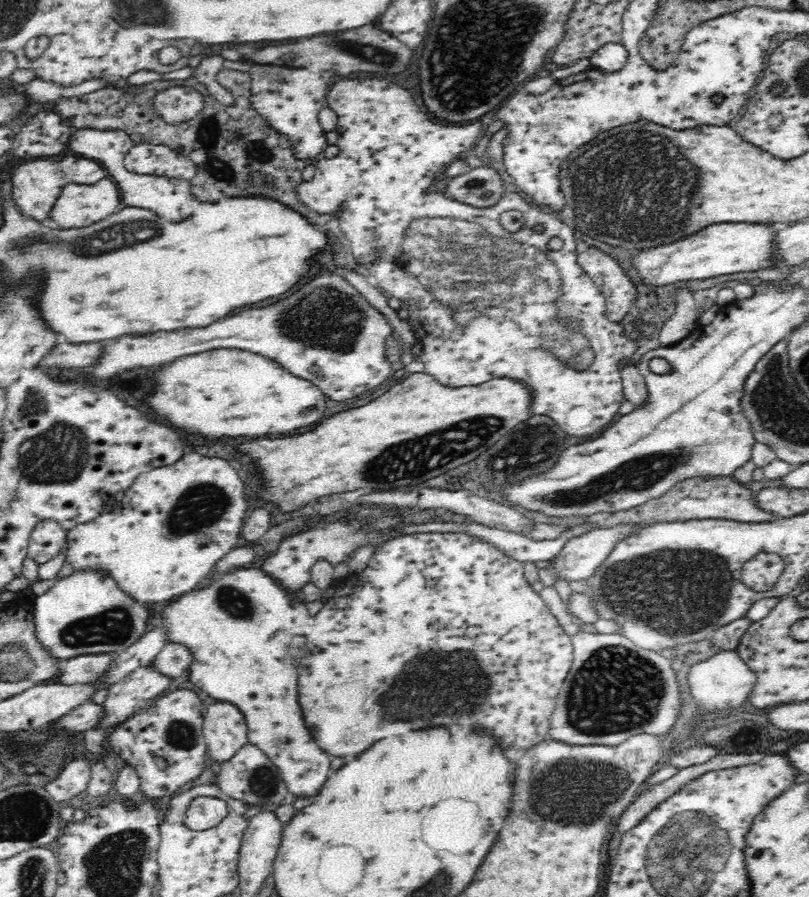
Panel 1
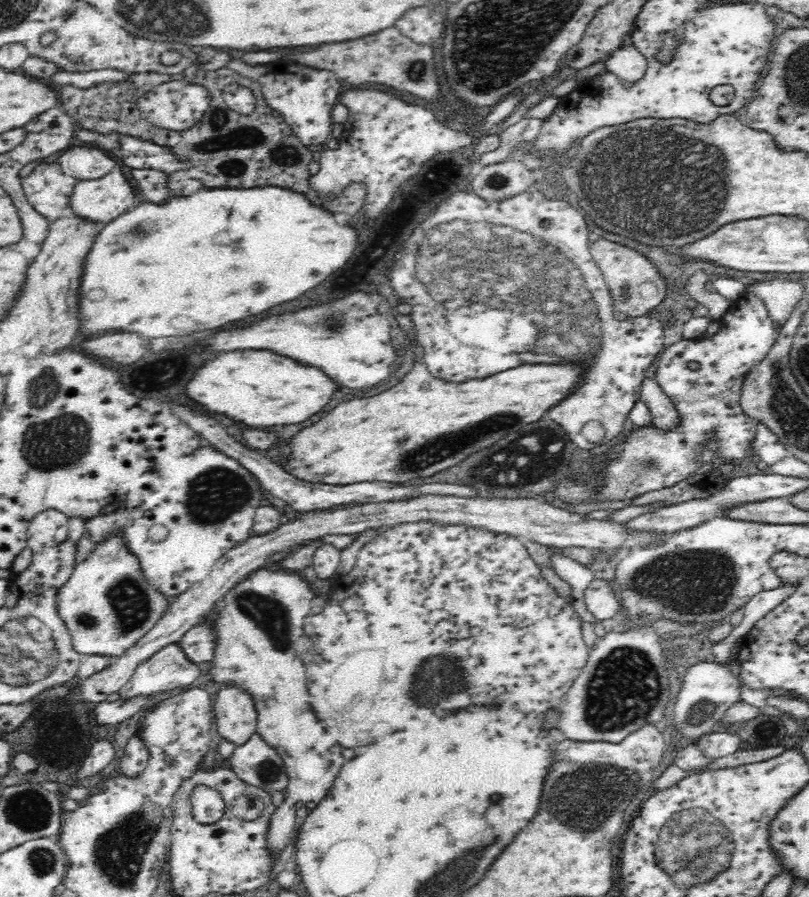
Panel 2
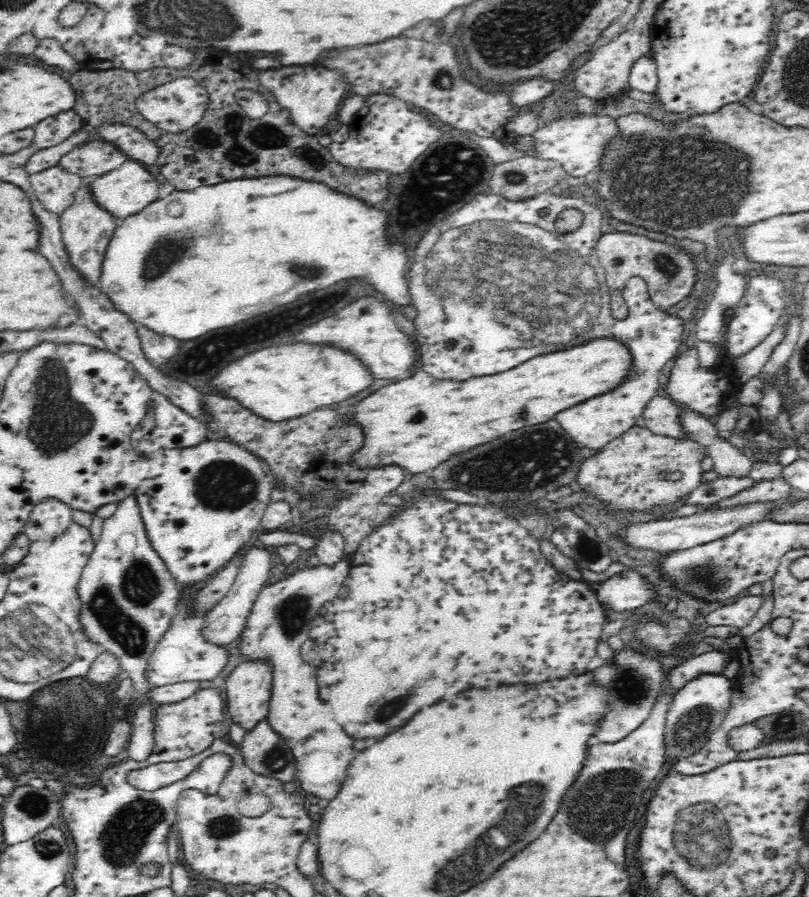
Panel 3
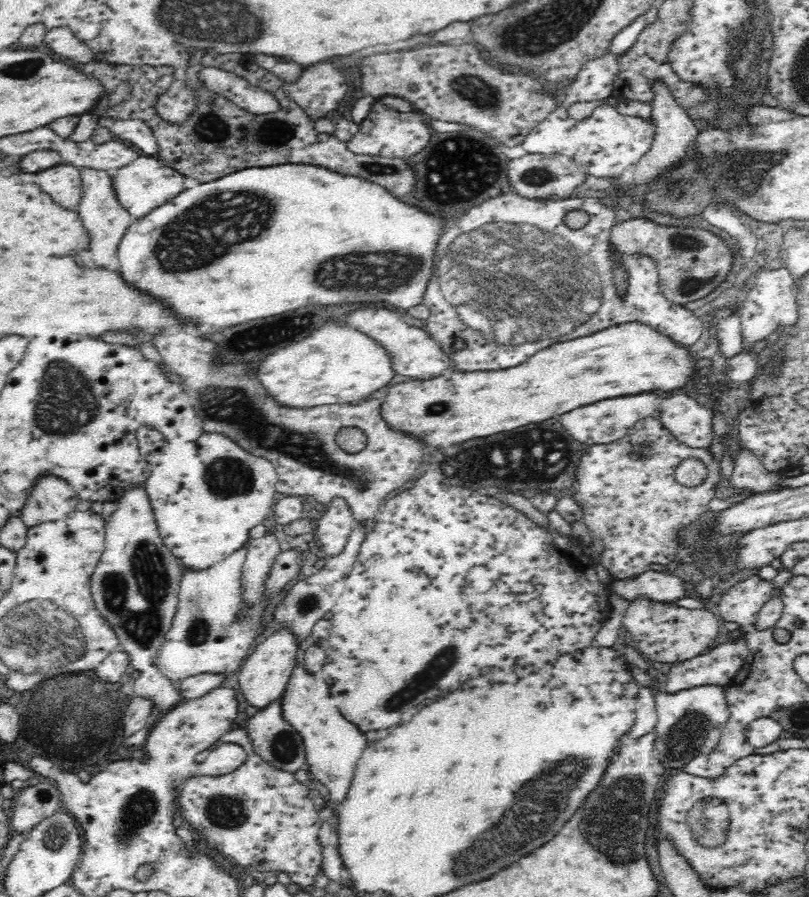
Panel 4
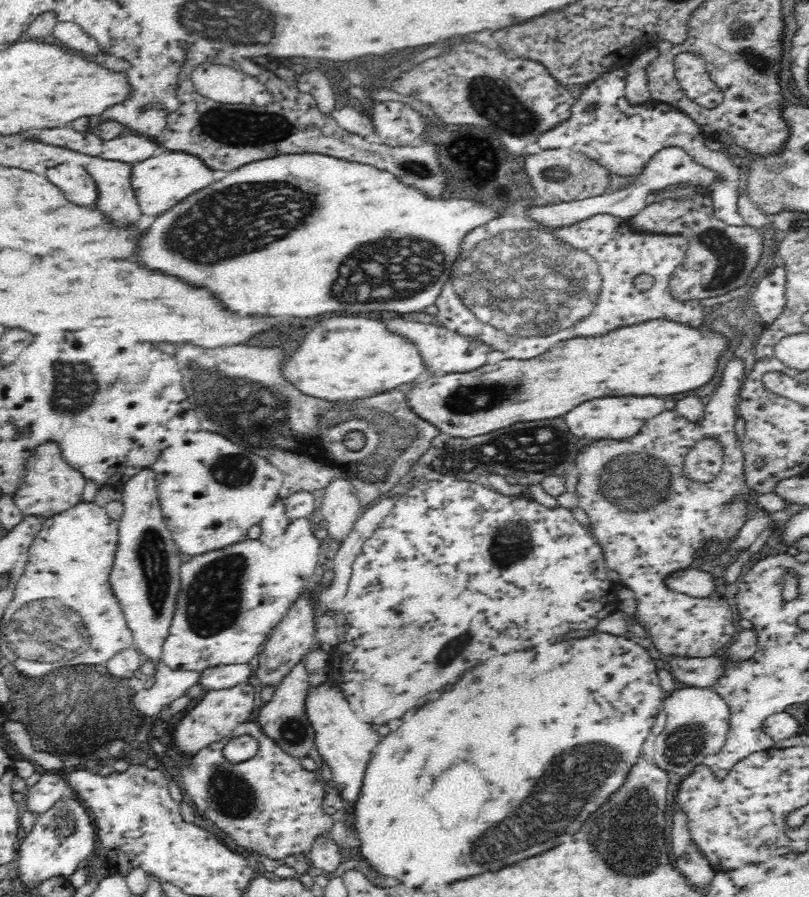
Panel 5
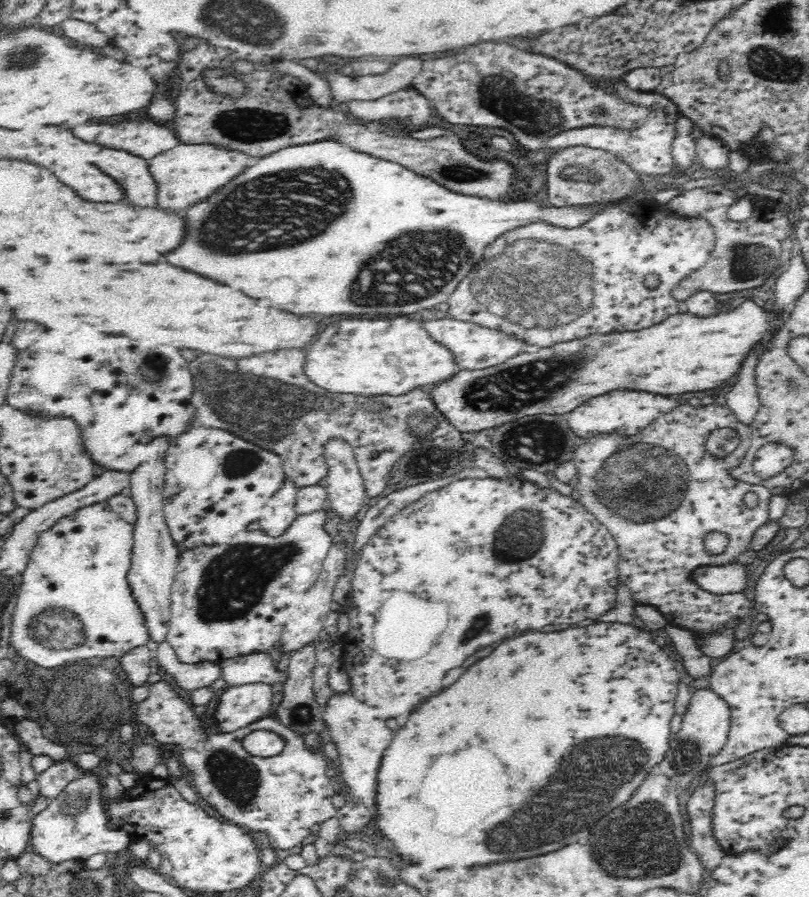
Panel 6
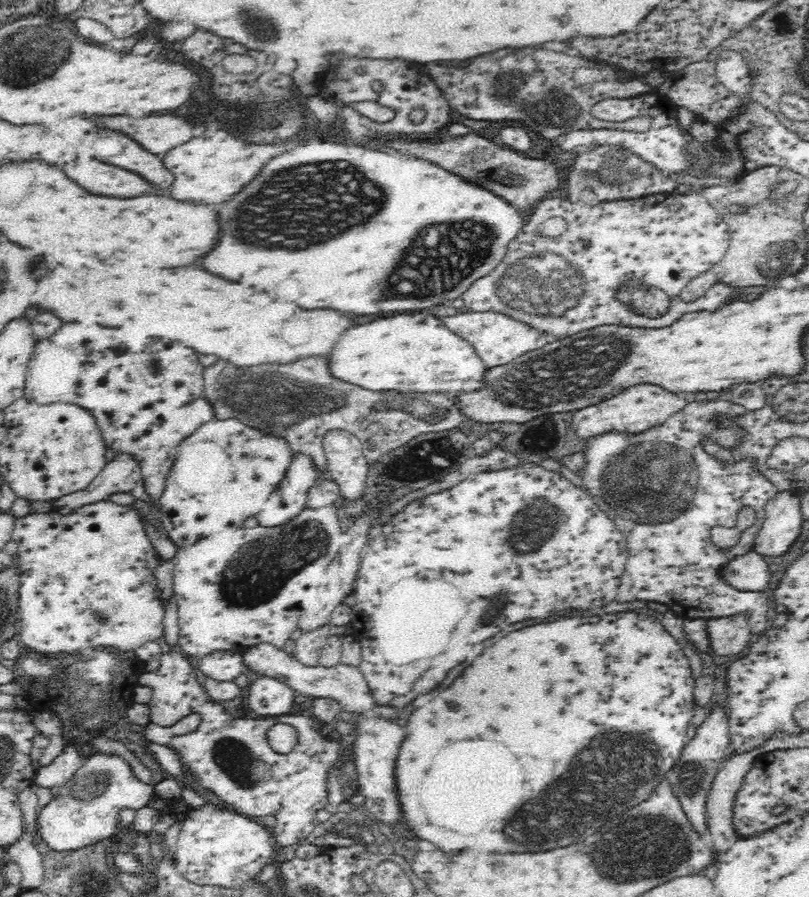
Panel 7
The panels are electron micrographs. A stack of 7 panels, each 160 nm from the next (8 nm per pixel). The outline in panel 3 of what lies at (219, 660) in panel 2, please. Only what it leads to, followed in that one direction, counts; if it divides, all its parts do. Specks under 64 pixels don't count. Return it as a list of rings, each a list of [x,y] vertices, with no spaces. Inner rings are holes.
[[[345,553],[334,566],[322,564],[316,568],[300,567],[294,574],[262,588],[238,644],[242,660],[272,661],[274,684],[267,718],[282,737],[290,740],[298,767],[295,781],[300,791],[306,797],[312,794],[329,801],[340,792],[348,766],[356,758],[354,738],[346,734],[332,716],[328,716],[331,714],[330,708],[326,706],[328,702],[320,698],[316,669],[308,663],[304,664],[300,650],[309,639],[310,622],[320,616],[326,602],[338,596],[353,566],[350,558],[352,554]]]

